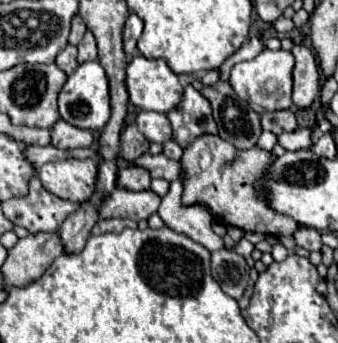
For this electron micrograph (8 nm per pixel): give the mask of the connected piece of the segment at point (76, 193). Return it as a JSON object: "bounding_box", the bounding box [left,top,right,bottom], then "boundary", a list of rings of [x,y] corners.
{"bounding_box":[37,159,97,203],"boundary":[[[67,159],[45,163],[37,171],[43,187],[53,195],[83,203],[95,191],[95,177],[97,177],[97,161],[95,159]]]}

